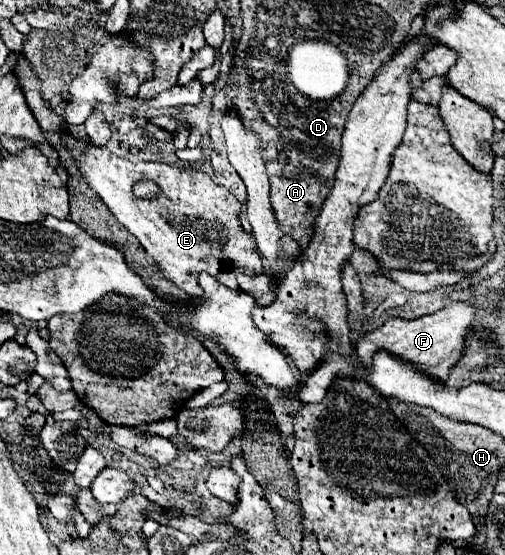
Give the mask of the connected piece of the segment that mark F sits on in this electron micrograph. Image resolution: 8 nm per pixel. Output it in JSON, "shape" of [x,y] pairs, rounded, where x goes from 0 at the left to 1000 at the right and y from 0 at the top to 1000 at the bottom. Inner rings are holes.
{"shape":[[[895,544],[883,555],[851,566],[851,569],[836,569],[824,577],[796,577],[796,573],[772,573],[768,580],[760,580],[749,595],[721,602],[717,609],[705,613],[705,634],[709,645],[721,659],[733,659],[737,652],[737,638],[752,627],[824,656],[828,663],[844,667],[848,674],[859,674],[859,681],[867,681],[871,688],[879,688],[879,681],[891,674],[891,667],[911,652],[911,645],[919,641],[919,627],[923,627],[923,613],[931,595],[939,591],[939,573],[943,573],[943,551],[927,548],[927,544]]]}

